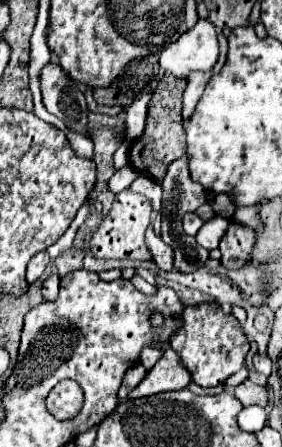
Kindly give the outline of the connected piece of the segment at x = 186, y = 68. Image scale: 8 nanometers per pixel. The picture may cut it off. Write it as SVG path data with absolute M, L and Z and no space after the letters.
M202 18L194 28L162 50L160 66L178 78L186 78L194 70L210 70L216 64L218 52L216 26L212 26L208 18Z

